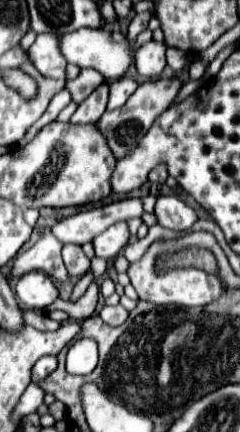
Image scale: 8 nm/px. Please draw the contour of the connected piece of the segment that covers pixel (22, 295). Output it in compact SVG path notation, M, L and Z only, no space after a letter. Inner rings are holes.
M34 271L24 273L18 279L16 295L30 309L46 309L58 299L60 291L58 285L54 285L54 279L50 279L50 275Z

